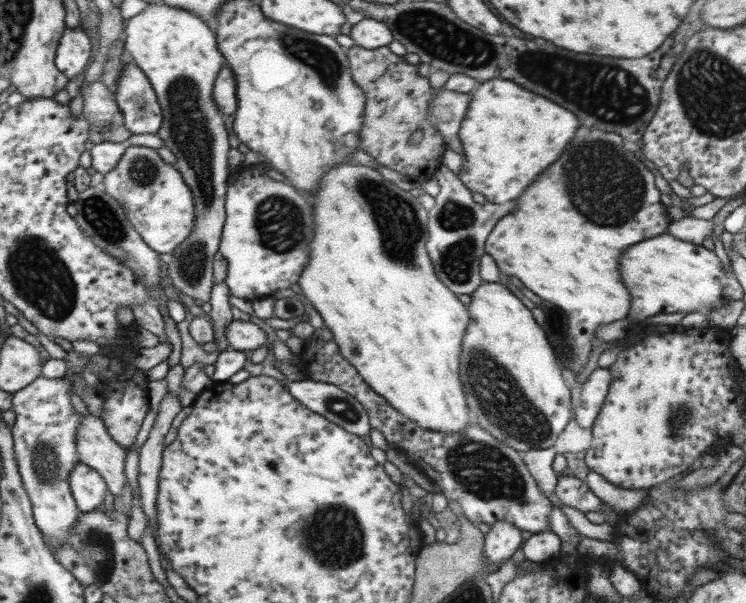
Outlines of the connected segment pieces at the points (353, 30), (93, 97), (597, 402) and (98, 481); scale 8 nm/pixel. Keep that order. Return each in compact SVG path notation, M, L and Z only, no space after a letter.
M368 17L348 29L349 36L355 40L355 46L368 50L388 46L395 39L393 32L384 22Z
M100 80L82 84L78 94L84 95L82 114L90 122L89 141L95 144L110 140L126 143L131 132L124 126L124 117L115 101L115 93Z
M604 368L596 370L586 384L582 384L582 388L575 392L572 401L572 409L576 413L576 420L582 428L592 428L598 416L598 412L602 410L602 404L608 396L610 390L610 382L612 382L612 374Z
M84 463L70 470L70 491L81 512L90 512L103 506L108 487L102 475Z

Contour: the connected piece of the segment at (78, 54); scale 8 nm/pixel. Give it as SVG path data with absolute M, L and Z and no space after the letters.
M64 28L55 51L55 65L69 80L78 78L92 62L91 40L82 28Z

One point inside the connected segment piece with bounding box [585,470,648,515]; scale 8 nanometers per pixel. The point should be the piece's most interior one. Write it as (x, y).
(624, 500)

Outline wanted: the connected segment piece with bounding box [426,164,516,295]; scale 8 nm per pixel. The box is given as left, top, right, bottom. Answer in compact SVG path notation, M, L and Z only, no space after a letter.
M440 164L434 176L440 185L440 192L434 197L435 205L428 210L426 251L432 259L434 272L438 279L456 295L472 295L480 284L480 262L486 254L486 238L496 222L510 214L516 202L508 204L478 204L474 202L471 191L459 179L459 175L446 165Z

